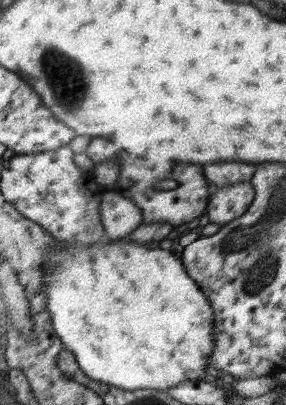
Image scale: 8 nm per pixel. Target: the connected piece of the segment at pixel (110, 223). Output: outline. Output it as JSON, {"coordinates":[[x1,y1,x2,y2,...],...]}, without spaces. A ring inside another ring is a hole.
{"coordinates":[[116,189,102,196,99,210,105,238,108,240,123,238,142,223,140,208,131,199,122,197,122,193]]}

